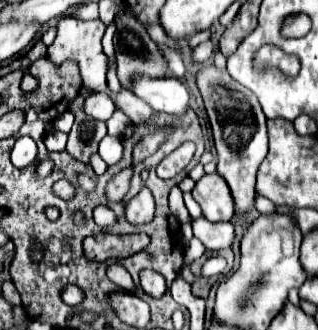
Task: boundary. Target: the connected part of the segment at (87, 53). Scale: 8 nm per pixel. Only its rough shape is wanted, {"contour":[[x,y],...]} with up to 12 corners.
{"contour":[[63,16],[47,56],[75,58],[83,86],[109,92],[105,24]]}

